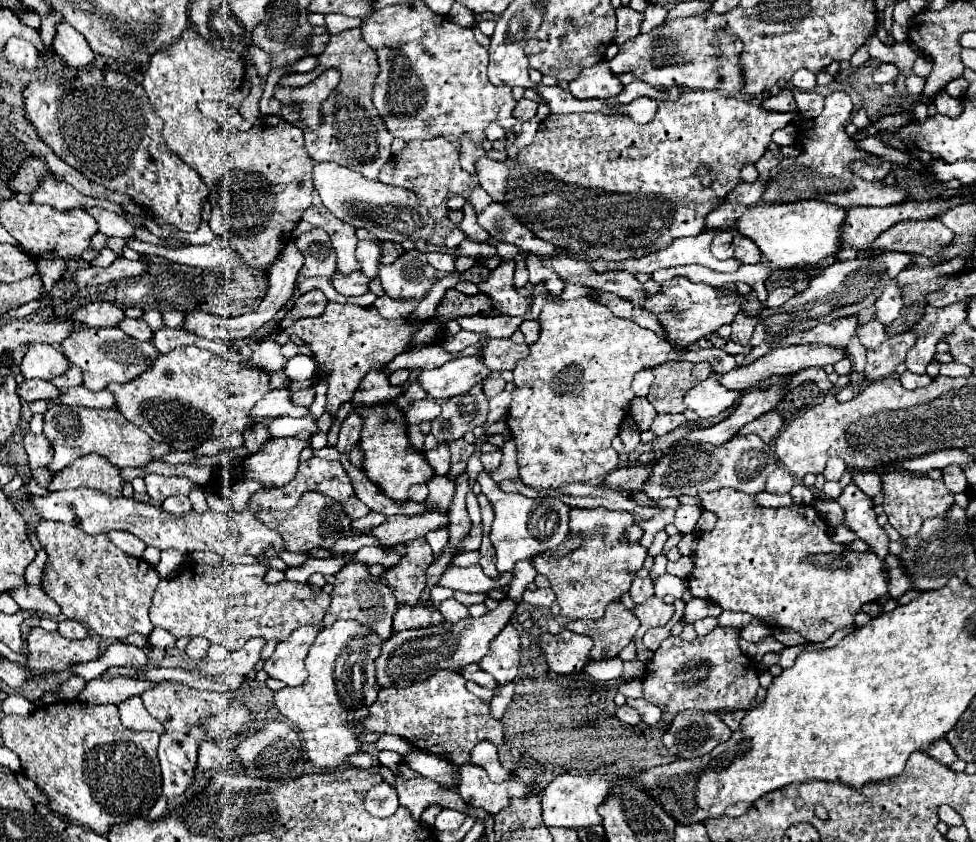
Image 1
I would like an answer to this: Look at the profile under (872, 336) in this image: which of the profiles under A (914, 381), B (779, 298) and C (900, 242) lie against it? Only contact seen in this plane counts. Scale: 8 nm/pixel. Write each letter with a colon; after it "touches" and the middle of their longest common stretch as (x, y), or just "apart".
A: apart
B: apart
C: apart

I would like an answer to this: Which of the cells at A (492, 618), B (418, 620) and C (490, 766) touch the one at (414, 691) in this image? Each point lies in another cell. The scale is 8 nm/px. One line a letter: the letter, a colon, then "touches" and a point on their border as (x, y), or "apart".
A: touches (419, 680)
B: apart
C: touches (479, 742)

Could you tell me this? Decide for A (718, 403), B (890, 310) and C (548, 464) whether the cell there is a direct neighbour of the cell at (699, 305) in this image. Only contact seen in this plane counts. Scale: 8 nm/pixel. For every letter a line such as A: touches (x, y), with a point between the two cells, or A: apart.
A: apart
B: apart
C: touches (672, 345)

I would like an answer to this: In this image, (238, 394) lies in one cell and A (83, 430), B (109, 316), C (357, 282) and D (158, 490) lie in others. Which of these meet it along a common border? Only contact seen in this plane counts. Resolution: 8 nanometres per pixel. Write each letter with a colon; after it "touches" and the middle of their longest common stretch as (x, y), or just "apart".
A: touches (142, 430)
B: apart
C: apart
D: apart

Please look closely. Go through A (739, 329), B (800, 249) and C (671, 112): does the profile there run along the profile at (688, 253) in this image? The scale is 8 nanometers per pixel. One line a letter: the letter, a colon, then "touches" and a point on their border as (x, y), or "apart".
A: apart
B: touches (716, 228)
C: touches (649, 252)

